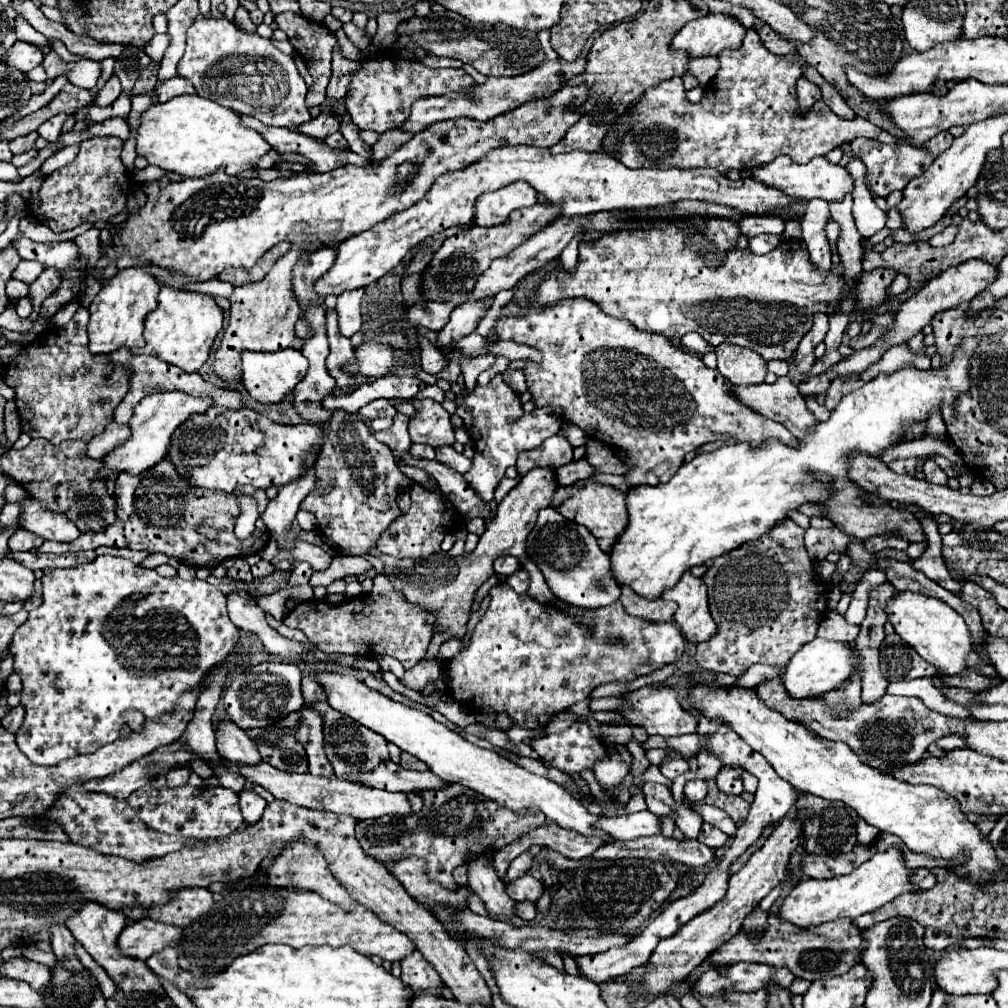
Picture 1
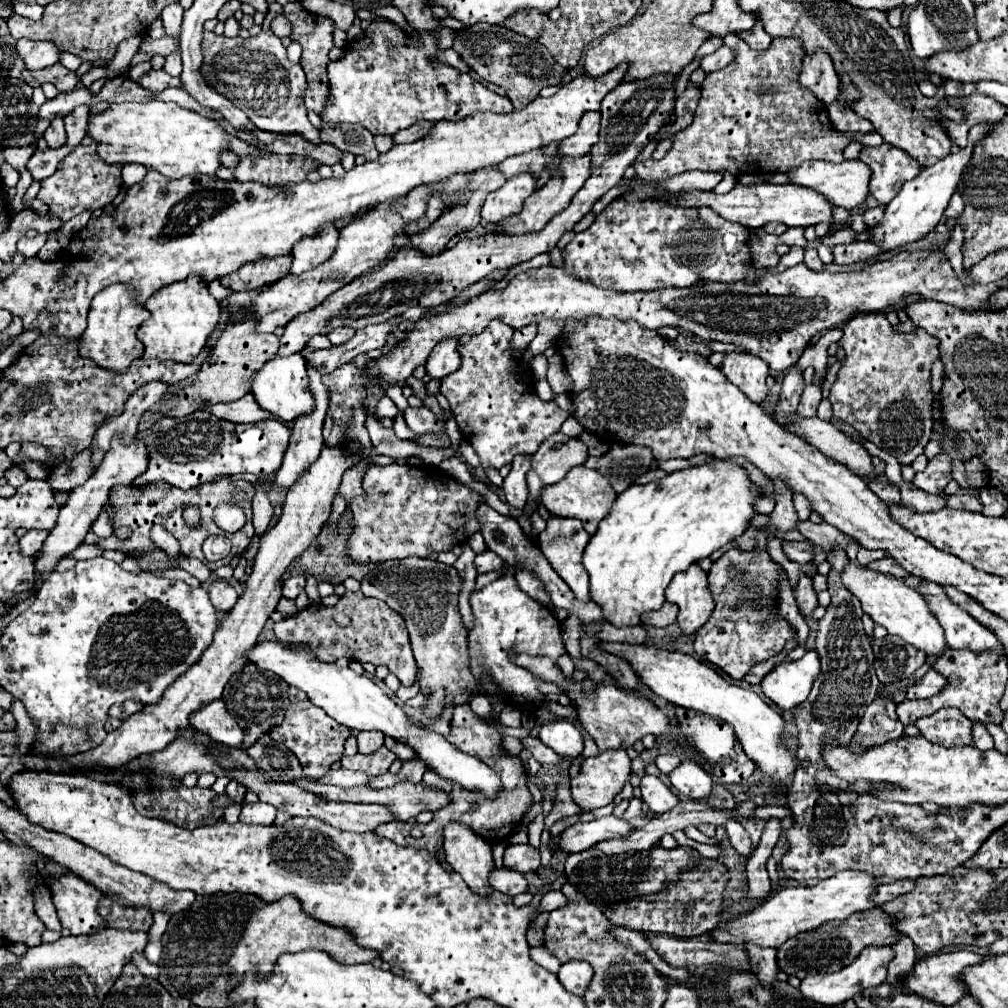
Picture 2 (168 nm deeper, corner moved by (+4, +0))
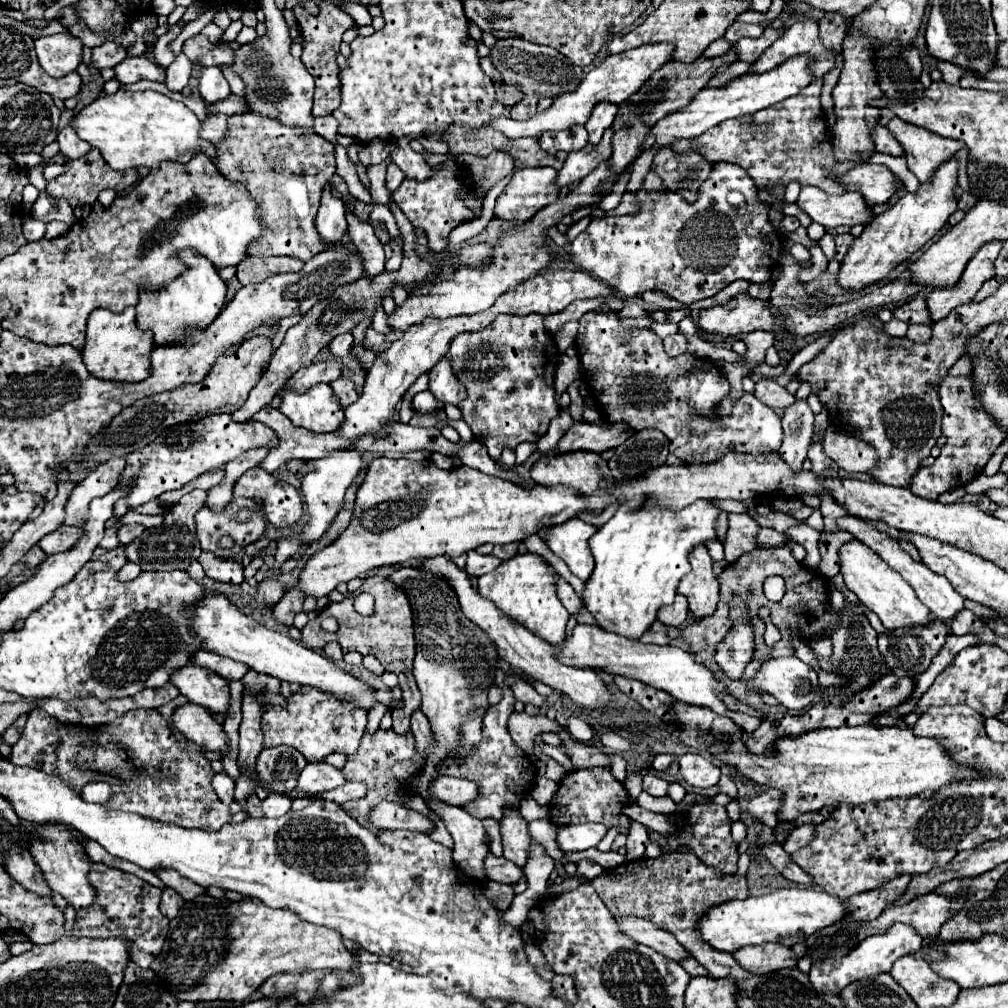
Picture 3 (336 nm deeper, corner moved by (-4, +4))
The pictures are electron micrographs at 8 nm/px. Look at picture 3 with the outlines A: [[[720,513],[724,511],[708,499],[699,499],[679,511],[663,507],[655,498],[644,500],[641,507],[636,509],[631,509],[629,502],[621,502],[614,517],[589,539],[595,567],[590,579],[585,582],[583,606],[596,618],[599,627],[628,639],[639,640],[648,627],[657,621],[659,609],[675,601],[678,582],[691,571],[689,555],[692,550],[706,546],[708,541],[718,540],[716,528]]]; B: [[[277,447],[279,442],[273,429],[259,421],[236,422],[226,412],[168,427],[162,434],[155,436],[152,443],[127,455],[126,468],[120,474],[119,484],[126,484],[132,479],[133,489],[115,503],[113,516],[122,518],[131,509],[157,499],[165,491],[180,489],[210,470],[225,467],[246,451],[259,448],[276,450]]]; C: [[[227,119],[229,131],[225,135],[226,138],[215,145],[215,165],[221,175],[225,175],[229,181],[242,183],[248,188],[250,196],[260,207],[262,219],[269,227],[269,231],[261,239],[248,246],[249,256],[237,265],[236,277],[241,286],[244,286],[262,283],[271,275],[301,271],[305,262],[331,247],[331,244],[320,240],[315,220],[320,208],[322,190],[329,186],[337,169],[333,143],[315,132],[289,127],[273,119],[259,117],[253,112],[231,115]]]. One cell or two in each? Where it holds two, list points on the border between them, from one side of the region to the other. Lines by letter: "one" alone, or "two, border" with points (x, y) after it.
A: one
B: one
C: two, border (249, 256), (287, 255), (305, 261)

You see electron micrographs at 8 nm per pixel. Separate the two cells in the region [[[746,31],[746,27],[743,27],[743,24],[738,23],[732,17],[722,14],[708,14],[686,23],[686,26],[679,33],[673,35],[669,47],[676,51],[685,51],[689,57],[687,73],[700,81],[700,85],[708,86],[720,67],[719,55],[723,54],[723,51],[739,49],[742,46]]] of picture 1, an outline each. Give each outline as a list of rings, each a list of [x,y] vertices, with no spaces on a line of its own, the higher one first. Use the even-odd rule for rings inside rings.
[[[708,14],[686,23],[679,33],[673,35],[669,47],[685,51],[689,59],[718,58],[723,51],[739,49],[746,31],[746,27],[732,17]]]
[[[716,57],[689,59],[687,73],[700,81],[700,85],[708,86],[710,80],[716,76],[719,67],[720,62]]]

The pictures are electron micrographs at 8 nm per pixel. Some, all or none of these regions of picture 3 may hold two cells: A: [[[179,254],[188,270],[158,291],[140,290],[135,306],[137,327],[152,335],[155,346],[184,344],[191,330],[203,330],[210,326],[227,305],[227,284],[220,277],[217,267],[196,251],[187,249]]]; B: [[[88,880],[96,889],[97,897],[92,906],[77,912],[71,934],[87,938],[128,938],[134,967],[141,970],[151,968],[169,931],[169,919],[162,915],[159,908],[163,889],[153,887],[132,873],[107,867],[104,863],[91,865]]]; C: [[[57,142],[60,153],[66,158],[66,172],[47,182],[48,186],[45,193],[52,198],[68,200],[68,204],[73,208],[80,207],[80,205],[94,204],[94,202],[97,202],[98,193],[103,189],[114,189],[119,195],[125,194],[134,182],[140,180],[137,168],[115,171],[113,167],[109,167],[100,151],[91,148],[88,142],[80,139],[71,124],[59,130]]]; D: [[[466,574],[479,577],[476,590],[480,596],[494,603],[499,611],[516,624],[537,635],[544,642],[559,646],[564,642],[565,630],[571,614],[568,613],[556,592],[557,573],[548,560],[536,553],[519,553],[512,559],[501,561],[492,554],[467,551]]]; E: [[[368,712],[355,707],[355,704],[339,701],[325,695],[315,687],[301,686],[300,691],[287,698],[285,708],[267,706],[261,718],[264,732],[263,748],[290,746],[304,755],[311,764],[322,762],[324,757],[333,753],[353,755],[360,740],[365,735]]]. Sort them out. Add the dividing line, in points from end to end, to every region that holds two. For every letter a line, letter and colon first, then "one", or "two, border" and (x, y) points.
A: one
B: one
C: two, border (90, 147), (82, 156), (66, 158)
D: two, border (502, 561), (493, 570), (479, 577)
E: one

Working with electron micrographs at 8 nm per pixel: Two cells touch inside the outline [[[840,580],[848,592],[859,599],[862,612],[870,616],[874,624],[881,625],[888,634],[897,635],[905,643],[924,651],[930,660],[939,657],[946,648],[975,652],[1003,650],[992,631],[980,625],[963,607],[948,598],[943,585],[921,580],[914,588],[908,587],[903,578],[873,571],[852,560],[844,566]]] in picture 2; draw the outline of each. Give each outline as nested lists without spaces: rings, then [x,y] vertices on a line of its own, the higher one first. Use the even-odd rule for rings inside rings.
[[[849,560],[841,571],[840,580],[848,592],[860,601],[862,612],[871,617],[876,625],[881,625],[888,634],[901,637],[919,651],[924,651],[928,659],[934,660],[947,648],[944,630],[925,604],[922,595],[908,587],[903,578],[873,571],[869,567]]]
[[[921,580],[918,585],[914,586],[915,591],[922,595],[925,604],[928,604],[928,609],[932,612],[932,615],[936,617],[940,626],[944,630],[944,636],[946,638],[947,648],[952,649],[969,649],[969,651],[981,652],[988,651],[989,649],[1003,650],[1000,641],[998,641],[996,635],[992,633],[988,628],[983,627],[980,623],[976,622],[974,618],[966,612],[963,607],[959,607],[950,598],[943,585],[938,583]]]

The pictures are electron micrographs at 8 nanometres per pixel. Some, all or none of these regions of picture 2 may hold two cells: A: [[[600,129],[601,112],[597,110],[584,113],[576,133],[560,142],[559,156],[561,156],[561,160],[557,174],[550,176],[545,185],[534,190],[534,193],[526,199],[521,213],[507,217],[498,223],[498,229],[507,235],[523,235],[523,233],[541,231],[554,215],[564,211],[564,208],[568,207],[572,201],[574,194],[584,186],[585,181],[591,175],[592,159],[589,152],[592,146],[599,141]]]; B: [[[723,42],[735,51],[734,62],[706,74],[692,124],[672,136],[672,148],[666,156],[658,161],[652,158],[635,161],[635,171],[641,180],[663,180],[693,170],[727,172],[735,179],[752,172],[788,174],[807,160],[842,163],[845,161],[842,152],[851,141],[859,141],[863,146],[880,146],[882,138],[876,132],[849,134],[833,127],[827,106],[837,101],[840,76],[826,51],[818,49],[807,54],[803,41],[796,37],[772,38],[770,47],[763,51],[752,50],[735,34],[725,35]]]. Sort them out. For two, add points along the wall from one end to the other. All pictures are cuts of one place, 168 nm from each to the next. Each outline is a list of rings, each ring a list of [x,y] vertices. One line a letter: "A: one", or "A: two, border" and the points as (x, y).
A: two, border (588, 154), (583, 154), (579, 157), (561, 156)
B: two, border (807, 54), (802, 60), (802, 70), (797, 74), (798, 81), (826, 106)

